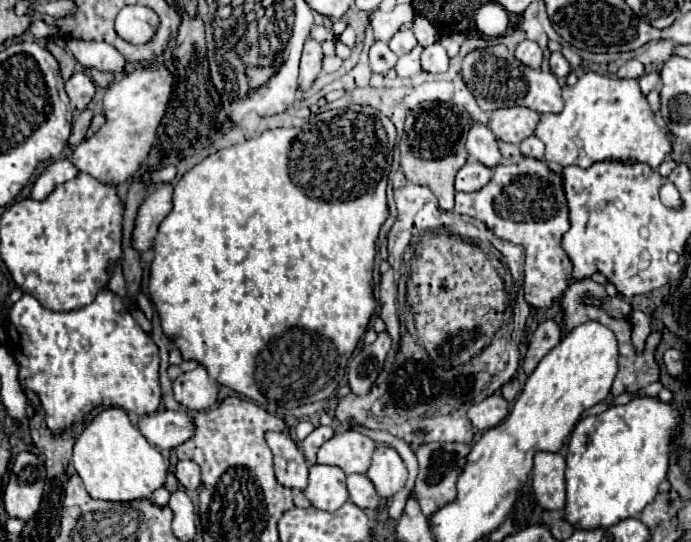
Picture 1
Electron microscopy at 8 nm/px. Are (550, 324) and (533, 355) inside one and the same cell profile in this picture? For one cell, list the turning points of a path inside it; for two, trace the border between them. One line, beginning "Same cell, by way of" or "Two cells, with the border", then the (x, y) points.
Same cell, by way of (540, 331)

